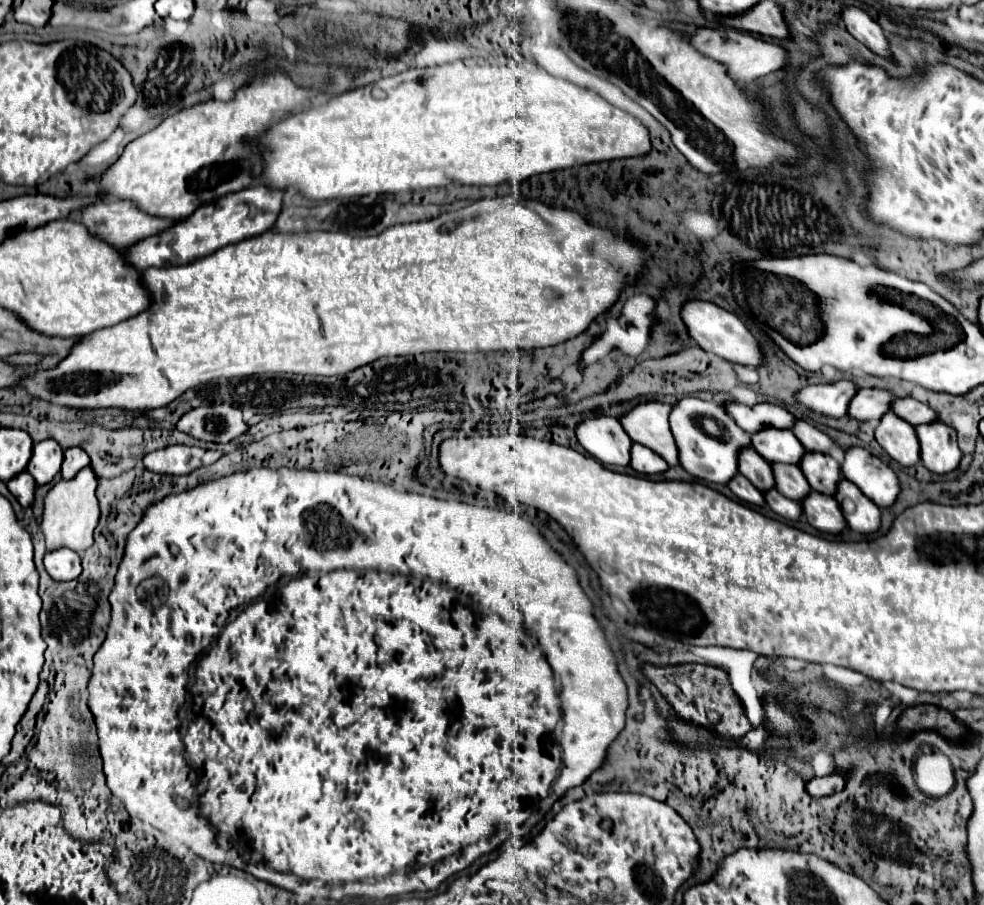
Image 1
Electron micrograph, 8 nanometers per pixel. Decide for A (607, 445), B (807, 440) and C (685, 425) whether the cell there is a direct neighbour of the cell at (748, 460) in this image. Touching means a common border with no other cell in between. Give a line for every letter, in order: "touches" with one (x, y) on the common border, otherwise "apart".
A: apart
B: apart
C: touches (738, 457)

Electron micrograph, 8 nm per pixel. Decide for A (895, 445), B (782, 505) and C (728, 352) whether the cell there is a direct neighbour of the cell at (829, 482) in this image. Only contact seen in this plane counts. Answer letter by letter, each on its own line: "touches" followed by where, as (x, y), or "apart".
A: apart
B: apart
C: apart

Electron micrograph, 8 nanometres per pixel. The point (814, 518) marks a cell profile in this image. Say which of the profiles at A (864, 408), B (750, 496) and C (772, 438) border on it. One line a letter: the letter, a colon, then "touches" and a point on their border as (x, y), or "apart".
A: apart
B: apart
C: apart

